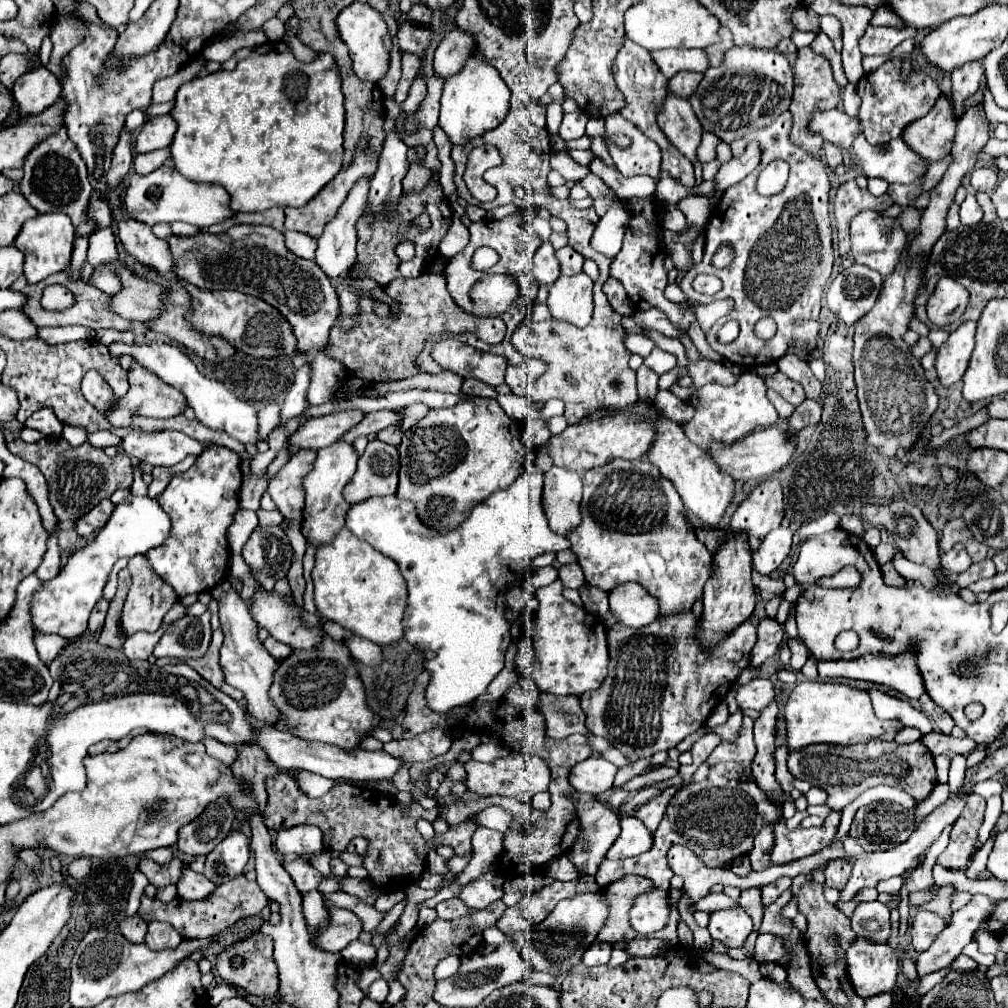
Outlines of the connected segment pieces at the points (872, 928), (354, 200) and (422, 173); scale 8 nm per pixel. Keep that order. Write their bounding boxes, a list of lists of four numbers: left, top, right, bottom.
[[852,901,890,943],[316,175,372,279],[404,147,432,191]]

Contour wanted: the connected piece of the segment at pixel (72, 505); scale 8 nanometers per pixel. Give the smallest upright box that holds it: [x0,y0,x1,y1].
[8,437,134,523]

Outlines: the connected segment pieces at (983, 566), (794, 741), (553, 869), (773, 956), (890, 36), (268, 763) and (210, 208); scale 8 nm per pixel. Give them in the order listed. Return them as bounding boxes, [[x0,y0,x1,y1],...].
[[956,559,996,587],[784,681,904,749],[546,855,580,881],[754,935,786,965],[860,27,916,55],[232,743,282,807],[124,163,234,229]]

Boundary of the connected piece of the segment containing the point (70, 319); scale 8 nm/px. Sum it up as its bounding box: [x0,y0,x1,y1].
[12,273,130,331]

